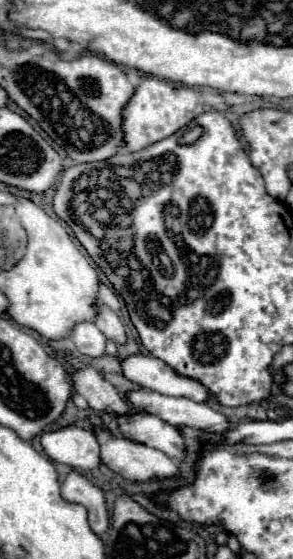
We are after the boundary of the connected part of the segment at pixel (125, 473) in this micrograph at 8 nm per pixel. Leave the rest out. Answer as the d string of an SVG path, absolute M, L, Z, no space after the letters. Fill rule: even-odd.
M94 427L94 435L98 437L102 463L124 479L148 481L152 477L168 479L178 475L176 463L158 449L124 437L114 437L102 427Z

